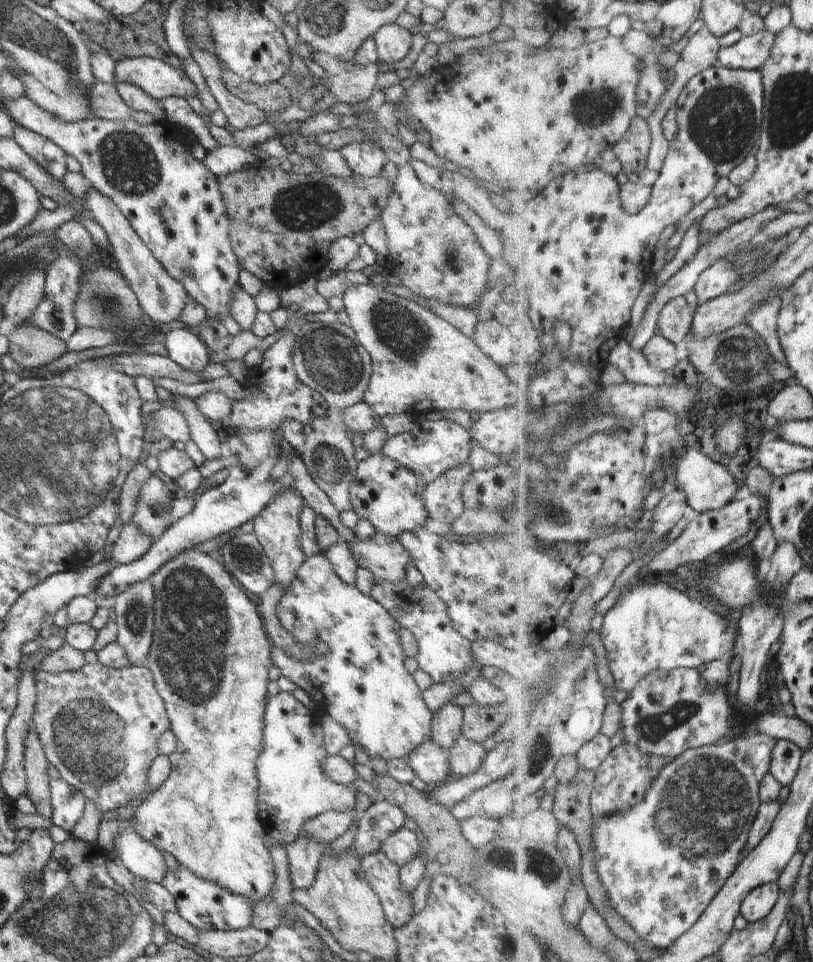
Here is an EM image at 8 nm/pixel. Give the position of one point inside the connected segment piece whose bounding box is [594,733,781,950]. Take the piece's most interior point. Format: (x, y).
(704, 804)

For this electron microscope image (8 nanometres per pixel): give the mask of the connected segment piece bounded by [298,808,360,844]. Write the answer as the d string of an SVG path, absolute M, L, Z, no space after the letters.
M356 808L352 810L328 810L314 820L302 826L302 832L298 837L310 836L314 840L332 843L337 840L346 830L350 830L352 822L359 818L359 811Z

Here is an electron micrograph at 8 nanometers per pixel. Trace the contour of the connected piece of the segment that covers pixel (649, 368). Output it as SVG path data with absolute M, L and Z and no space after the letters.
M623 338L622 342L614 348L609 364L614 366L618 364L626 372L629 383L664 386L664 384L672 385L677 381L671 371L654 368L646 358L644 350L634 349L634 346L628 343L628 338Z

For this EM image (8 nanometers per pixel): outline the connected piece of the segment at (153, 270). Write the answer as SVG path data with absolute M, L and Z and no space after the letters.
M92 186L86 190L86 210L90 213L90 218L96 221L106 232L108 241L112 246L112 253L118 270L122 272L122 276L128 280L130 289L136 294L138 303L142 306L144 313L149 317L151 324L160 326L173 320L178 320L178 316L182 313L191 297L184 290L184 286L170 277L170 274L162 267L162 264L152 256L146 244L138 238L136 232L132 230L132 226L128 224L128 220L122 216L122 212L116 208L116 204L112 200L108 200L106 196L102 196L96 188Z

